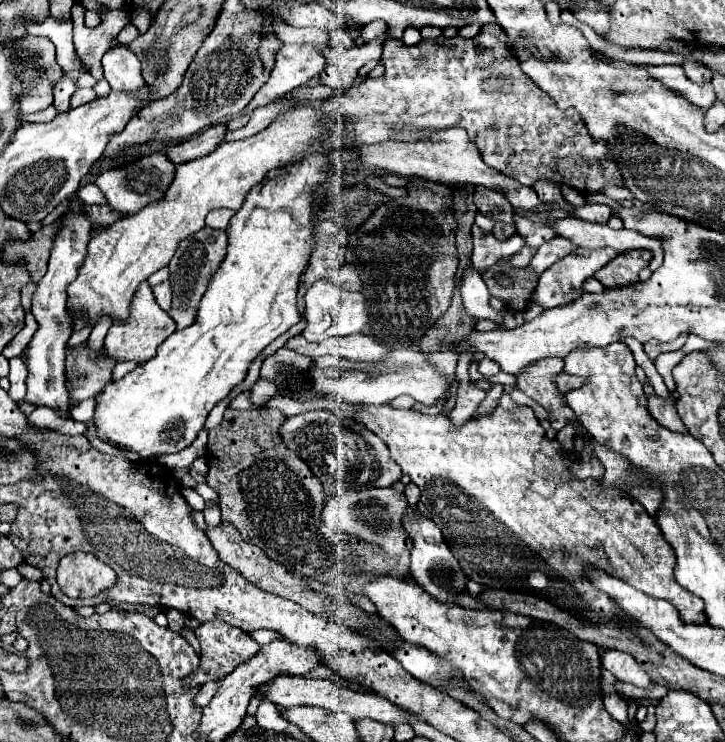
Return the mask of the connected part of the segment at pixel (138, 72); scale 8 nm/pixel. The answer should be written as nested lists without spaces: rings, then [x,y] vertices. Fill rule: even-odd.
[[[118,45],[102,57],[104,77],[114,91],[132,91],[144,85],[142,63],[126,45]]]

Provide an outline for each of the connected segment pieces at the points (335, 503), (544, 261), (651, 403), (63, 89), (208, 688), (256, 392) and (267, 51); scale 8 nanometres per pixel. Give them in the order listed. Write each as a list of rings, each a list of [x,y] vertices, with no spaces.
[[[364,489],[352,493],[332,493],[324,503],[324,523],[338,527],[340,533],[364,539],[370,545],[380,547],[388,555],[402,555],[412,549],[412,539],[402,529],[402,517],[406,507],[406,497],[396,489]]]
[[[554,237],[550,241],[546,241],[544,245],[538,247],[536,255],[532,257],[530,261],[530,267],[534,269],[536,275],[540,275],[542,271],[546,271],[550,265],[554,265],[558,259],[566,257],[568,253],[572,253],[576,247],[572,243],[568,243],[566,239],[562,237]]]
[[[648,395],[648,413],[666,429],[676,431],[676,433],[688,433],[688,429],[684,427],[684,423],[680,421],[674,405],[666,403],[662,397],[658,395]]]
[[[64,75],[64,79],[54,87],[54,105],[56,105],[60,111],[68,111],[68,109],[70,109],[68,101],[70,101],[74,89],[76,89],[74,83],[72,83],[66,75]]]
[[[216,679],[216,681],[208,681],[208,683],[204,683],[204,687],[202,687],[202,691],[196,695],[196,699],[194,699],[194,703],[196,705],[208,705],[208,701],[214,697],[214,693],[216,693],[216,689],[220,687],[220,681],[222,679]]]
[[[258,379],[256,383],[254,383],[254,389],[250,391],[250,399],[252,399],[252,403],[256,403],[256,405],[264,405],[268,399],[272,399],[274,395],[282,395],[280,391],[278,391],[278,387],[274,385],[274,383],[268,383],[268,381],[262,381],[262,379]]]
[[[272,33],[270,37],[266,35],[264,39],[262,39],[262,43],[260,43],[260,49],[258,49],[258,53],[260,53],[260,59],[264,61],[264,67],[270,71],[272,67],[274,67],[274,55],[276,55],[276,51],[280,49],[280,39]]]

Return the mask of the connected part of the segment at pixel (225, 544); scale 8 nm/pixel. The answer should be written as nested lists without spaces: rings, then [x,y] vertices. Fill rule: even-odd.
[[[222,521],[218,527],[210,527],[210,529],[206,529],[204,533],[206,533],[206,537],[212,541],[212,547],[218,551],[220,559],[222,559],[226,565],[230,565],[232,569],[240,571],[240,573],[242,573],[248,581],[252,581],[254,585],[258,585],[258,587],[264,589],[264,591],[276,593],[276,595],[280,595],[280,597],[284,597],[284,599],[290,599],[290,601],[302,605],[306,611],[310,611],[310,613],[314,613],[314,615],[322,615],[322,613],[324,613],[324,611],[322,611],[322,601],[324,601],[322,595],[314,593],[304,579],[298,579],[298,577],[290,575],[280,563],[268,559],[260,547],[256,547],[256,545],[252,545],[252,543],[246,543],[246,541],[240,537],[240,531],[238,531],[238,529],[234,529],[232,525],[228,525],[228,523]]]

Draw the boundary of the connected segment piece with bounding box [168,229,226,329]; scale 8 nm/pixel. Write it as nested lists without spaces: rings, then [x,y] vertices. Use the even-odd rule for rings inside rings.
[[[214,229],[208,233],[196,233],[192,237],[186,237],[182,241],[182,247],[178,247],[174,259],[170,261],[170,283],[172,283],[172,311],[170,317],[176,321],[176,329],[184,329],[188,325],[194,323],[194,315],[196,315],[196,307],[200,297],[204,295],[208,281],[212,277],[212,273],[218,269],[220,261],[226,255],[226,233],[216,233]]]

